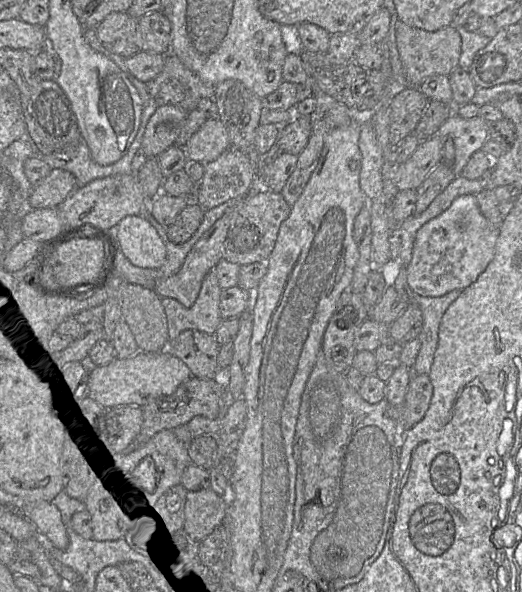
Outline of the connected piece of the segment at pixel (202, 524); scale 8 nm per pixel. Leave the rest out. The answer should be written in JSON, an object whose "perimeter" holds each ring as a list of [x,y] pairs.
{"perimeter":[[[210,488],[188,492],[181,528],[200,541],[221,526],[226,508],[226,500]]]}

